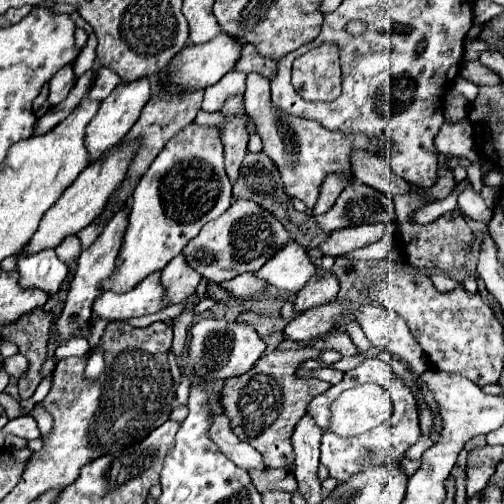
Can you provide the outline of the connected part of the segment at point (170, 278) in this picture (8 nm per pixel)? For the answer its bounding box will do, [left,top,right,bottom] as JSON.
[162,254,200,304]

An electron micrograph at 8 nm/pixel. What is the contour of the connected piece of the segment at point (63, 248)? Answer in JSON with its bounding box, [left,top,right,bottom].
[56,236,80,266]

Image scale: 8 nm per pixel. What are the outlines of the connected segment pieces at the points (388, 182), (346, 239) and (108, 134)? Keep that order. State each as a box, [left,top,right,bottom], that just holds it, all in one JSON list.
[[352,150,410,196],[318,224,386,256],[86,78,152,162]]

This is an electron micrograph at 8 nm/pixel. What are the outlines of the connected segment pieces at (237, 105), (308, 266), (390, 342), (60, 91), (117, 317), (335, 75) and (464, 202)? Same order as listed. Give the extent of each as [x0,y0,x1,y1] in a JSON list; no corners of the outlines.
[[220,96,248,182],[256,242,320,294],[354,306,428,374],[48,66,74,102],[94,272,168,322],[292,44,342,100],[458,186,492,224]]

